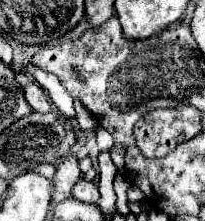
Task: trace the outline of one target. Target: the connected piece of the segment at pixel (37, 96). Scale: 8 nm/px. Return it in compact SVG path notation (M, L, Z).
M16 73L16 81L22 85L24 89L24 95L26 95L26 101L28 105L38 111L38 113L48 113L50 111L50 101L48 101L48 95L46 91L34 83L30 77L26 77L24 73Z

